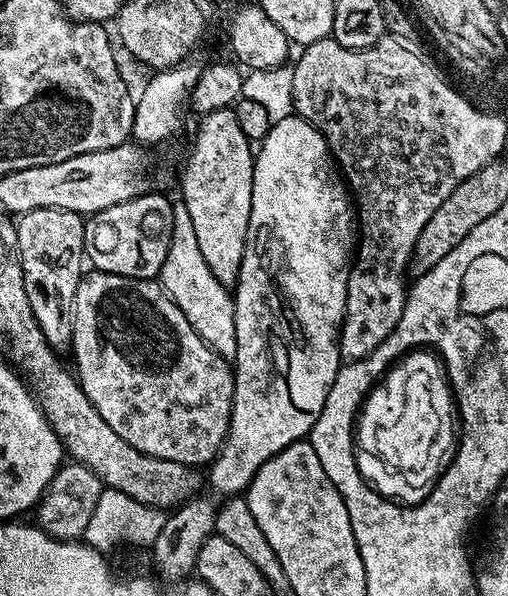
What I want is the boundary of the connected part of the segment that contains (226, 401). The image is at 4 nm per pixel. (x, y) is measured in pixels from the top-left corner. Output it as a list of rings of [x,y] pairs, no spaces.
[[[86,271],[79,282],[73,303],[71,352],[77,355],[75,372],[79,377],[81,389],[85,391],[87,398],[91,398],[91,402],[95,406],[95,410],[99,410],[103,422],[107,422],[107,426],[111,426],[111,430],[115,430],[115,434],[119,434],[119,438],[123,438],[123,442],[131,442],[131,446],[135,446],[135,450],[155,458],[167,458],[171,462],[179,462],[186,466],[198,466],[197,464],[205,466],[216,458],[222,446],[225,445],[225,435],[229,432],[229,419],[233,405],[233,370],[230,361],[223,359],[210,344],[205,343],[203,337],[193,329],[191,322],[187,322],[183,310],[179,310],[177,303],[165,293],[165,289],[156,279],[136,280],[110,272]]]

